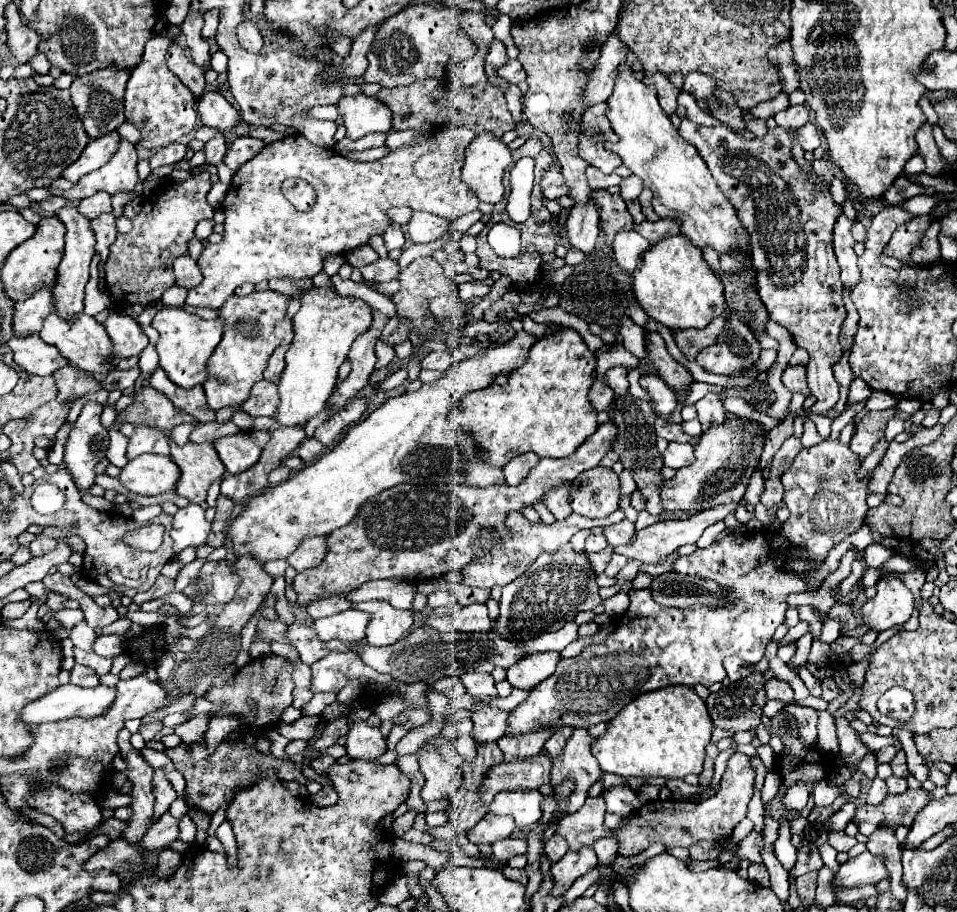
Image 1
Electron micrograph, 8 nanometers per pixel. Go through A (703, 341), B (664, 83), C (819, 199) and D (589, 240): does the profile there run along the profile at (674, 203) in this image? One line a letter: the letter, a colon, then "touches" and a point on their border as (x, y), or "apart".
A: apart
B: touches (657, 96)
C: touches (719, 187)
D: apart

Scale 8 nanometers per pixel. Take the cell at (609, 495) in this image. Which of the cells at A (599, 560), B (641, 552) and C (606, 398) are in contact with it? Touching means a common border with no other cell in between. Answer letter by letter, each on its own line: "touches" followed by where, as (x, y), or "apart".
A: apart
B: apart
C: apart

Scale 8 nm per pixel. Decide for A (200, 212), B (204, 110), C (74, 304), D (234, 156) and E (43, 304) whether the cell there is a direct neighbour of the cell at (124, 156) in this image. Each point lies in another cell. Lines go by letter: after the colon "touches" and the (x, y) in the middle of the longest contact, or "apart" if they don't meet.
A: apart
B: apart
C: touches (74, 199)
D: apart
E: apart

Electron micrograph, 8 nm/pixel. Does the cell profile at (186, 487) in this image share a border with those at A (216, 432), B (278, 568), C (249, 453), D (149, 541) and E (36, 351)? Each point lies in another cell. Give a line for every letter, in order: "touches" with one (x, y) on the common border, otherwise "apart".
A: touches (199, 442)
B: apart
C: touches (219, 458)
D: apart
E: apart

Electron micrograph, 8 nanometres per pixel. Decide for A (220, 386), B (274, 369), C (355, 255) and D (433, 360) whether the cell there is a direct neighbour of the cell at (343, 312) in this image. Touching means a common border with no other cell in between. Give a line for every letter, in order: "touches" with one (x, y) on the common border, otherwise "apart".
A: touches (293, 332)
B: touches (285, 364)
C: apart
D: apart

